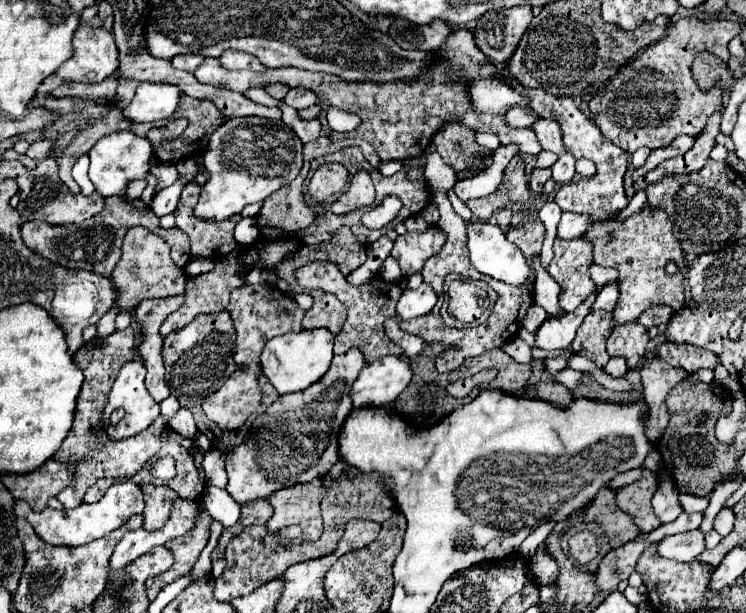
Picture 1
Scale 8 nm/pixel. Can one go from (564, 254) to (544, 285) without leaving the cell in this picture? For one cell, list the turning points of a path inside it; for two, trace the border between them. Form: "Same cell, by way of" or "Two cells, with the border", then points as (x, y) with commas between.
Two cells, with the border (548, 271), (548, 273), (560, 284), (560, 287), (562, 288), (558, 301), (559, 306), (566, 313)

